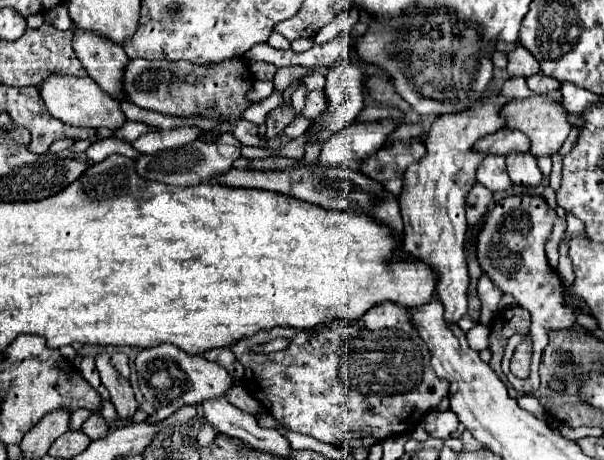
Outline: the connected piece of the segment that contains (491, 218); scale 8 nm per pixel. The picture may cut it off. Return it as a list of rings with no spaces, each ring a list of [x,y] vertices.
[[[511,195],[485,213],[481,229],[477,233],[477,243],[475,243],[477,261],[483,273],[495,283],[497,289],[513,295],[521,307],[531,311],[531,337],[533,337],[531,377],[517,379],[509,371],[509,361],[513,357],[517,343],[523,339],[523,335],[509,337],[505,355],[503,355],[503,373],[519,395],[531,395],[539,389],[537,367],[543,355],[543,347],[547,345],[547,333],[551,329],[569,329],[575,323],[573,309],[565,307],[561,279],[555,273],[555,269],[547,263],[547,257],[545,257],[545,243],[551,235],[555,219],[557,219],[557,213],[549,209],[545,199],[531,197],[531,195]]]

